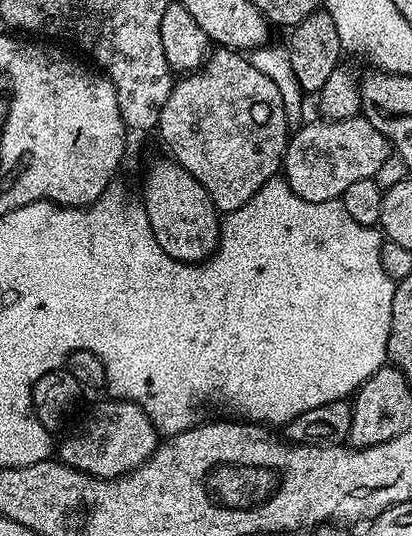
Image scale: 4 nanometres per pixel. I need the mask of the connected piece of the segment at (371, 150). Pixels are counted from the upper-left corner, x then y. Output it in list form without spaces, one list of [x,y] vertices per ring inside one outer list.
[[[364,116],[339,121],[317,120],[311,125],[295,128],[287,140],[284,180],[296,195],[300,195],[300,199],[308,199],[312,203],[337,201],[344,191],[348,191],[351,183],[374,178],[384,159],[392,155],[392,146],[390,140],[380,135],[380,131],[376,131]]]

